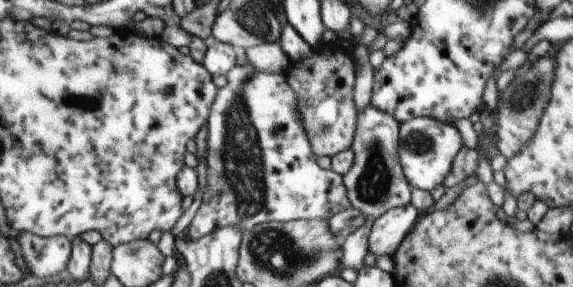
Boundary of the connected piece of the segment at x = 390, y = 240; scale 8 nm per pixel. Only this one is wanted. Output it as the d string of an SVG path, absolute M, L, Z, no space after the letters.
M411 202L405 206L387 210L373 222L368 238L368 250L375 257L389 256L392 258L420 215Z

